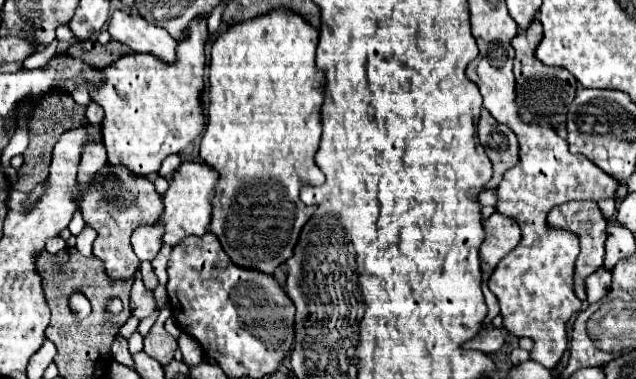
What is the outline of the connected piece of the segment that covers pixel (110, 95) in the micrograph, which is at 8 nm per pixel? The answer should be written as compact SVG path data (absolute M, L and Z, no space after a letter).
M193 20L189 38L185 42L179 42L179 60L175 64L163 64L161 60L155 60L155 56L131 54L101 70L107 80L99 88L91 88L85 80L79 78L61 84L61 88L67 92L77 84L83 84L89 90L91 100L103 106L103 144L109 164L125 166L135 176L149 176L159 170L161 162L167 156L181 152L191 140L201 134L205 40L207 22Z

